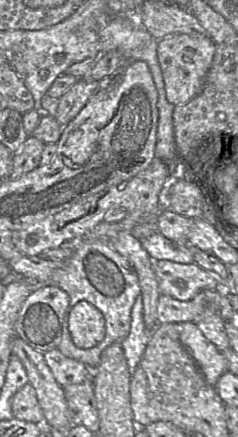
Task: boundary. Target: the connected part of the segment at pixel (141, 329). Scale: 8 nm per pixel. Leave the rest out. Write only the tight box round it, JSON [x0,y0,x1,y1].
[121,294,153,376]

